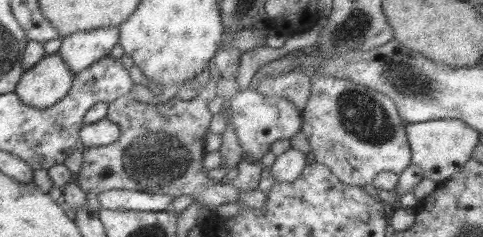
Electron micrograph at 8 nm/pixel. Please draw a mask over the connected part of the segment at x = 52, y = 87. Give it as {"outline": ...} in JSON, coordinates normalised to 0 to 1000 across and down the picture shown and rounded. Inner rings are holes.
{"outline":[[[118,215],[48,308],[33,392],[56,447],[93,464],[145,392],[153,329],[153,300]]]}

